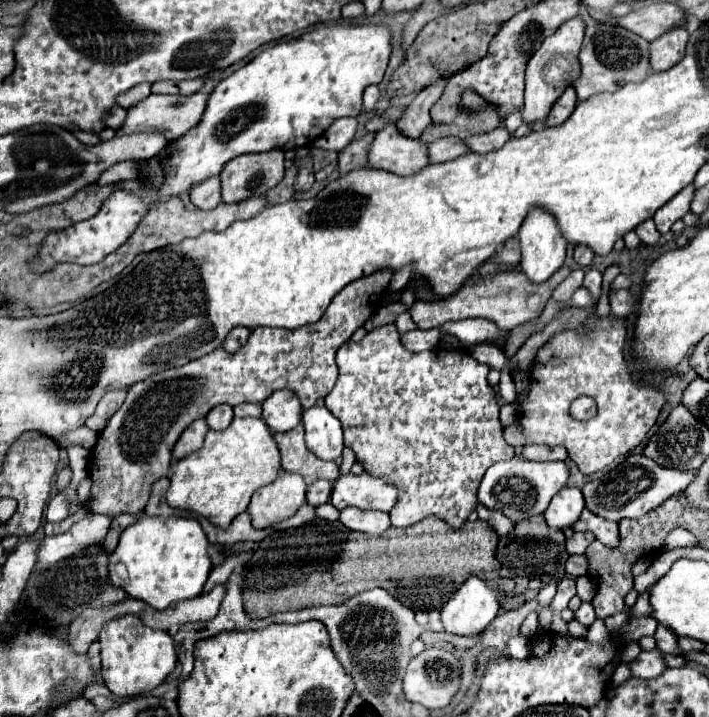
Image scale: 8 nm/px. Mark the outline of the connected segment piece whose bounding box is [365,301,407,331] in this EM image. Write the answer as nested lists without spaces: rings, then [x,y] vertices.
[[[401,301],[391,303],[391,305],[385,305],[385,307],[377,309],[375,315],[365,323],[365,329],[371,331],[371,329],[375,329],[375,327],[381,327],[381,325],[387,325],[387,323],[395,323],[395,319],[397,319],[401,313],[405,313],[405,311],[407,311],[407,307],[401,305]]]

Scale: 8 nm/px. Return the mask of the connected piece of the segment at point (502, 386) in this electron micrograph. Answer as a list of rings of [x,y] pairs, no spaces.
[[[501,371],[501,381],[499,381],[499,393],[507,403],[515,401],[515,383],[511,379],[509,371]]]

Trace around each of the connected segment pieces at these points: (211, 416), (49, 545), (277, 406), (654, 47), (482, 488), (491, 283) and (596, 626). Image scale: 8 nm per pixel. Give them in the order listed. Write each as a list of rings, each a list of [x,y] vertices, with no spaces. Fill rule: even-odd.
[[[217,405],[217,407],[213,407],[207,413],[205,421],[207,421],[207,425],[211,429],[225,429],[233,421],[233,407],[229,407],[229,405]]]
[[[91,513],[89,517],[77,521],[71,527],[71,531],[63,533],[63,535],[55,535],[55,537],[45,537],[41,543],[41,549],[37,553],[37,565],[49,567],[89,545],[103,543],[103,539],[109,531],[111,519],[113,517],[109,517],[109,515]]]
[[[277,391],[271,393],[269,399],[263,401],[263,415],[261,419],[267,423],[271,433],[289,431],[295,425],[301,423],[301,403],[297,401],[297,395],[291,391]]]
[[[675,27],[651,43],[651,69],[655,73],[671,69],[685,57],[689,33],[685,27]]]
[[[513,457],[509,461],[499,461],[487,469],[479,485],[479,503],[485,505],[487,509],[501,511],[513,521],[529,519],[545,513],[553,495],[567,485],[567,479],[569,479],[569,469],[563,461],[535,463],[523,457]]]
[[[563,265],[557,273],[553,273],[551,281],[543,281],[541,285],[533,285],[519,269],[513,271],[503,271],[495,277],[485,277],[479,283],[467,281],[453,297],[435,301],[435,303],[425,303],[425,301],[415,301],[413,307],[409,309],[413,321],[419,325],[419,329],[433,329],[443,325],[445,321],[459,321],[459,319],[471,319],[471,317],[481,317],[493,321],[501,331],[511,331],[517,325],[527,323],[529,319],[535,319],[541,315],[545,303],[549,301],[553,289],[571,273],[567,265]]]
[[[597,619],[591,627],[589,627],[589,633],[587,633],[587,641],[593,641],[597,645],[605,645],[605,641],[609,641],[609,631],[605,627],[605,623],[601,619]]]

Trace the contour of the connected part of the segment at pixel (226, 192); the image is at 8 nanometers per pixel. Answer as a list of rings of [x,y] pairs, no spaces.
[[[281,149],[231,159],[219,175],[223,203],[239,203],[249,197],[265,195],[283,179],[283,161]]]

